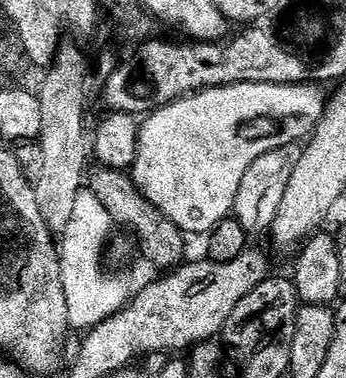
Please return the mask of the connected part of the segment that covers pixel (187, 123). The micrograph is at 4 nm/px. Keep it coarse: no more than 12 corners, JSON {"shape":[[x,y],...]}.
{"shape":[[314,82],[239,83],[138,124],[137,189],[188,236],[245,169],[306,140]]}

